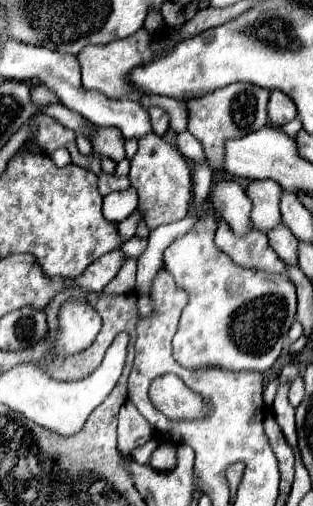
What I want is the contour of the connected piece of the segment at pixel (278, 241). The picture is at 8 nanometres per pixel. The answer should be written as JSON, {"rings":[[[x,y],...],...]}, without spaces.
{"rings":[[[283,222],[277,224],[277,228],[273,228],[273,232],[267,232],[267,240],[269,240],[269,246],[277,252],[277,256],[287,266],[297,264],[297,238],[289,232],[289,228],[285,228]]]}

